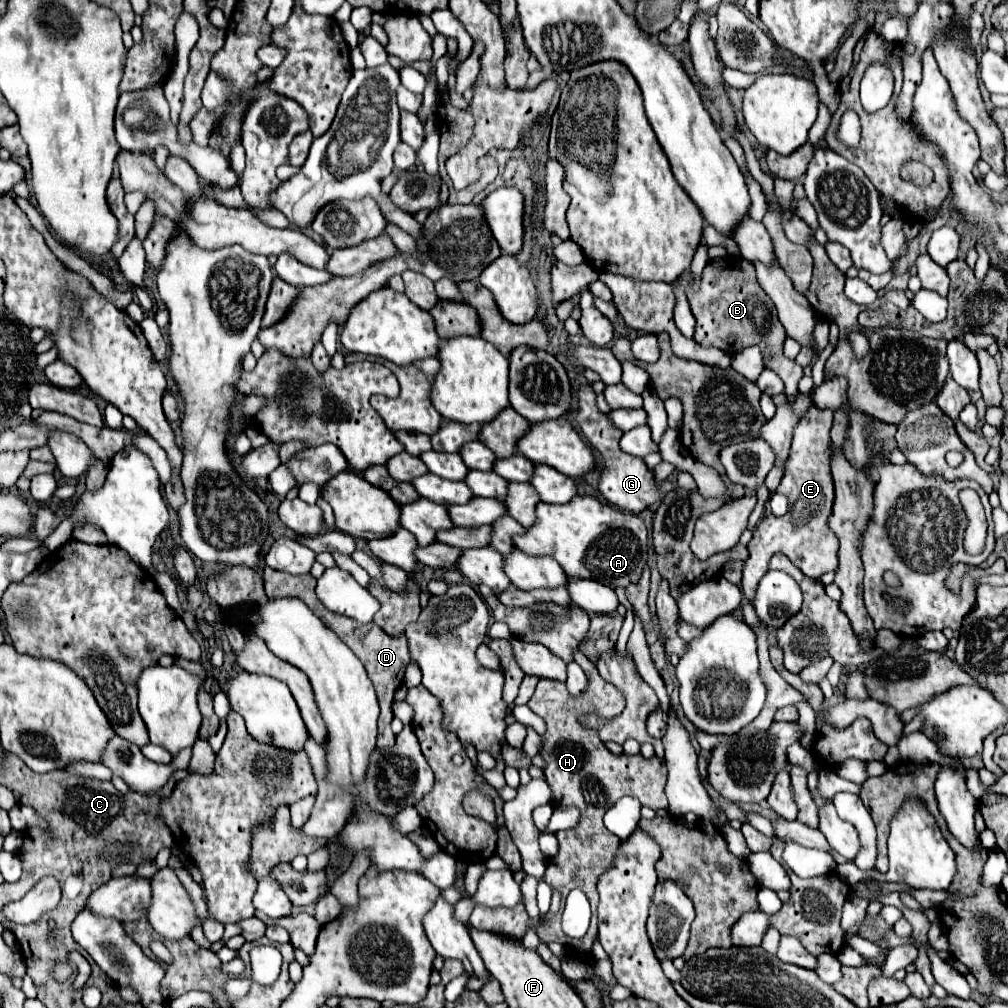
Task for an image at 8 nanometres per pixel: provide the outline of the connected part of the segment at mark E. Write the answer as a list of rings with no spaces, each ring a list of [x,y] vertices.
[[[809,407],[793,429],[793,445],[789,453],[789,461],[785,465],[785,475],[777,487],[777,493],[783,493],[789,499],[789,511],[783,517],[769,515],[761,519],[753,539],[749,541],[749,559],[743,567],[743,581],[741,591],[743,595],[753,601],[757,585],[761,577],[769,571],[769,561],[775,553],[785,553],[795,567],[799,567],[809,577],[821,577],[827,571],[837,567],[837,551],[839,539],[829,529],[827,519],[833,507],[833,477],[831,477],[831,431],[833,413],[819,411],[817,407]]]

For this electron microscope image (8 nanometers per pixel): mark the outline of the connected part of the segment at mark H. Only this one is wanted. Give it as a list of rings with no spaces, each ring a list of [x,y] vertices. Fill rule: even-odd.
[[[580,650],[574,652],[573,659],[575,662],[581,662],[581,668],[589,677],[589,689],[585,691],[585,695],[571,697],[567,693],[565,683],[540,679],[537,683],[537,693],[531,697],[527,705],[533,709],[533,713],[543,718],[547,726],[547,735],[543,735],[541,755],[547,761],[545,777],[553,791],[553,803],[557,807],[575,805],[581,809],[583,815],[579,827],[555,833],[559,841],[559,853],[553,859],[549,859],[543,881],[551,889],[557,889],[561,893],[561,905],[565,903],[565,897],[571,889],[581,889],[591,901],[593,917],[591,917],[591,927],[583,939],[571,939],[561,931],[561,913],[555,913],[551,921],[539,919],[537,935],[541,941],[557,941],[571,955],[587,959],[597,939],[597,925],[595,925],[595,909],[599,903],[597,881],[607,869],[611,869],[613,859],[621,845],[619,837],[613,835],[603,825],[603,815],[623,795],[631,795],[639,799],[643,805],[649,805],[651,809],[667,809],[667,797],[663,793],[667,783],[667,765],[659,757],[645,759],[643,755],[613,755],[597,737],[595,729],[579,727],[579,715],[595,713],[601,719],[613,719],[623,711],[625,703],[623,703],[623,695],[619,695],[619,691],[615,691],[615,687],[611,687],[611,683],[607,683],[599,675],[597,667]]]

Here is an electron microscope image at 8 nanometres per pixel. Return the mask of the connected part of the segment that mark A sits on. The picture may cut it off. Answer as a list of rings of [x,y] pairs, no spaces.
[[[575,497],[565,505],[539,503],[537,521],[525,535],[515,537],[517,549],[527,555],[549,555],[571,575],[571,579],[591,579],[609,587],[637,583],[647,559],[647,527],[639,515],[623,513],[595,497]]]

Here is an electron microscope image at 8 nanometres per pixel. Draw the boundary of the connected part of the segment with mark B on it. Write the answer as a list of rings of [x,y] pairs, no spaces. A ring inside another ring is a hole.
[[[723,257],[709,261],[701,273],[701,279],[697,283],[697,291],[691,291],[693,285],[693,273],[683,273],[671,287],[681,287],[687,295],[689,307],[697,319],[695,327],[695,341],[705,347],[717,347],[729,355],[739,353],[741,349],[749,345],[759,345],[763,355],[765,355],[765,367],[773,369],[785,383],[785,395],[793,397],[797,391],[797,383],[803,375],[801,367],[797,367],[795,361],[787,359],[783,351],[783,341],[785,341],[785,331],[783,325],[779,323],[777,309],[767,297],[767,293],[759,287],[757,277],[755,277],[755,267],[749,261],[741,261],[741,257]],[[773,353],[773,359],[767,355]]]

